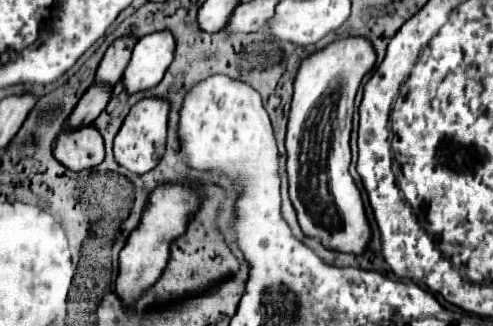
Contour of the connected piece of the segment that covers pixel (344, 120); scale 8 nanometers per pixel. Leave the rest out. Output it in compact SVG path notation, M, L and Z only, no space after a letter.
M345 38L337 40L323 50L305 58L299 66L295 78L295 94L289 112L287 124L287 176L289 176L289 196L297 210L299 224L305 236L321 240L321 244L329 250L337 252L353 252L359 254L365 250L371 230L367 224L361 192L355 180L349 174L351 164L351 148L349 148L349 134L351 134L351 120L353 120L353 102L357 88L363 76L375 66L375 50L369 40L365 38Z

